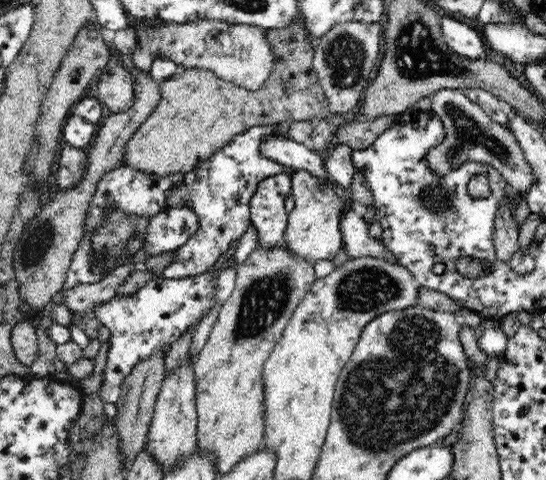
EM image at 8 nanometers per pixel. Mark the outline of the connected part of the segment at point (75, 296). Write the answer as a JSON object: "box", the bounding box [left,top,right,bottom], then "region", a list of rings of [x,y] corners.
{"box":[54,263,136,316],"region":[[[128,263],[117,266],[94,285],[80,284],[76,285],[64,293],[61,300],[58,296],[54,297],[54,303],[66,305],[73,313],[80,313],[82,316],[95,315],[95,309],[100,304],[105,304],[110,301],[114,296],[118,295],[117,289],[122,286],[126,277],[136,271],[136,265]]]}

